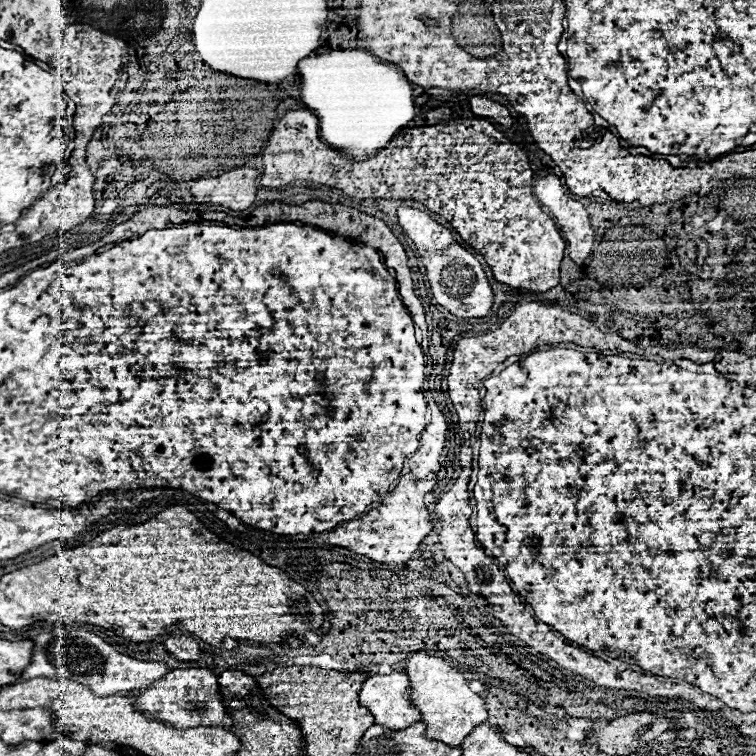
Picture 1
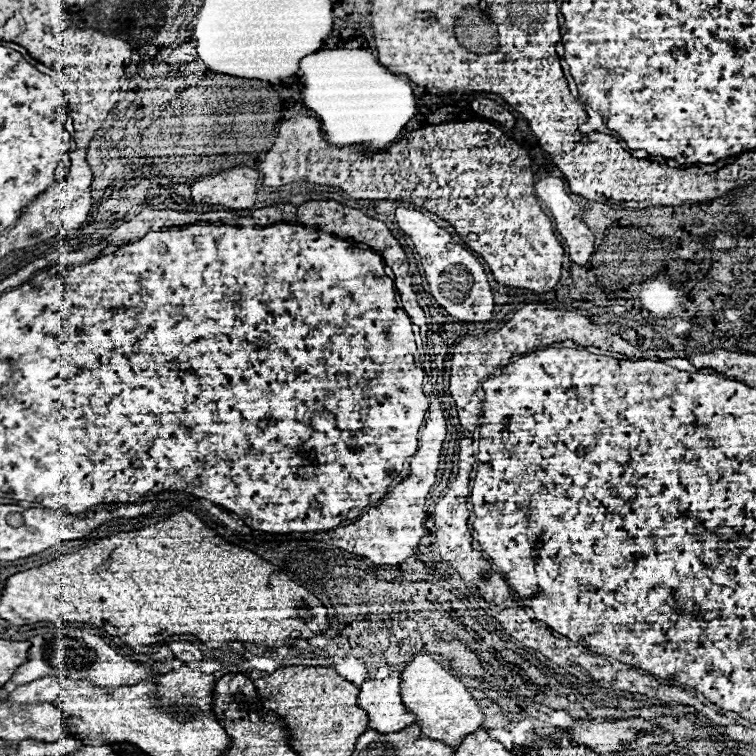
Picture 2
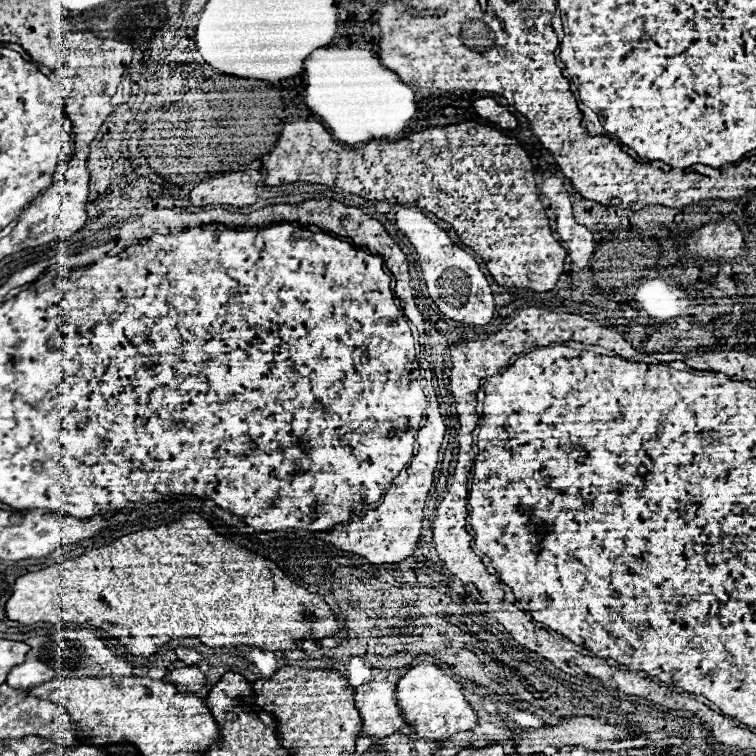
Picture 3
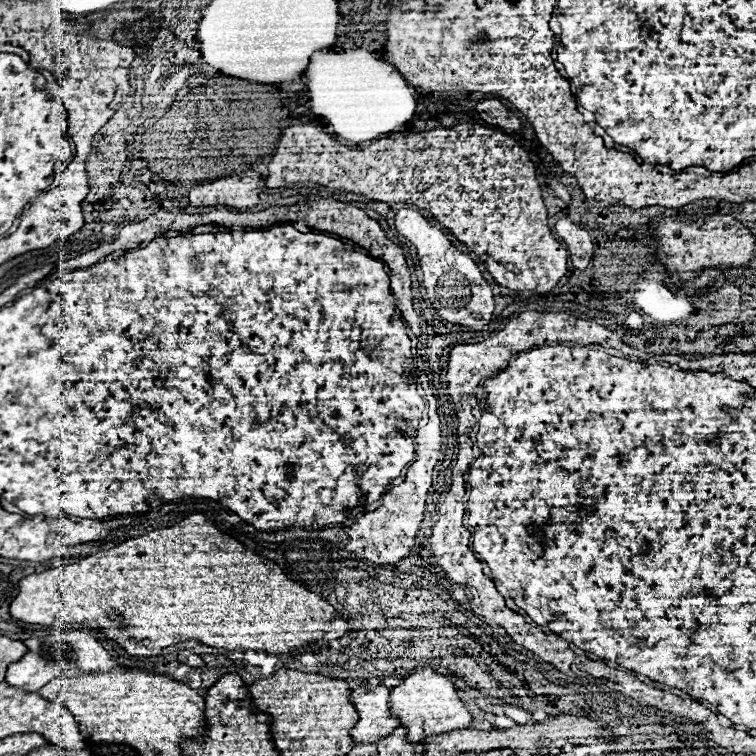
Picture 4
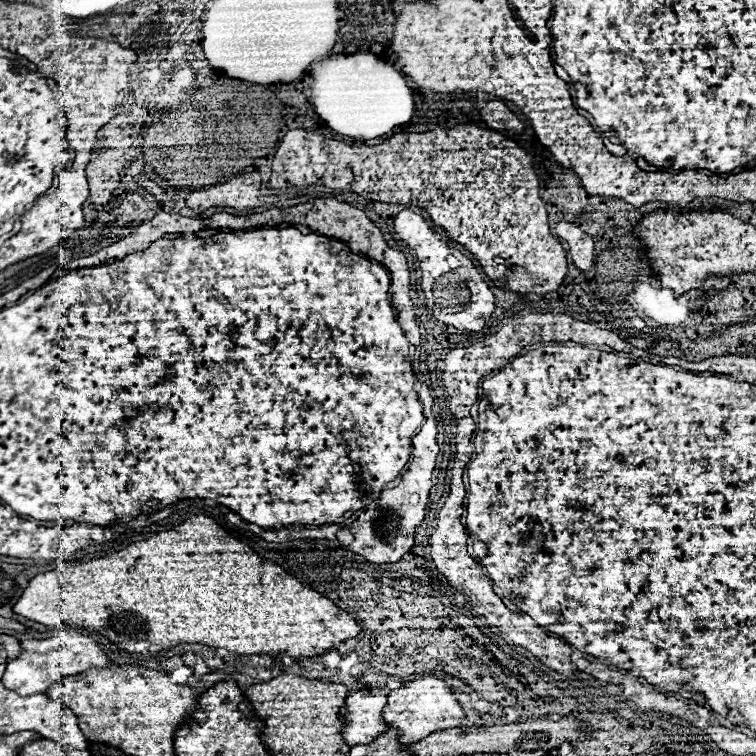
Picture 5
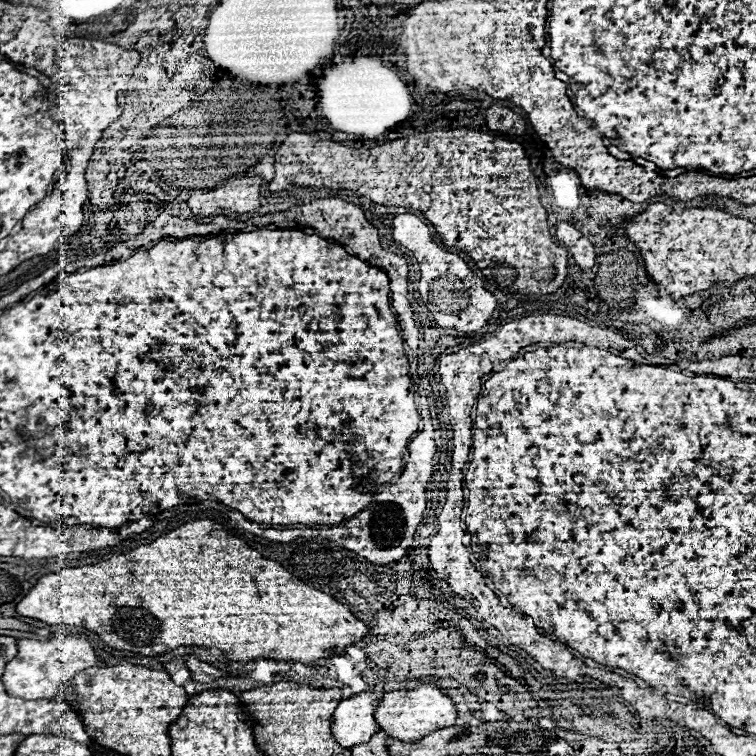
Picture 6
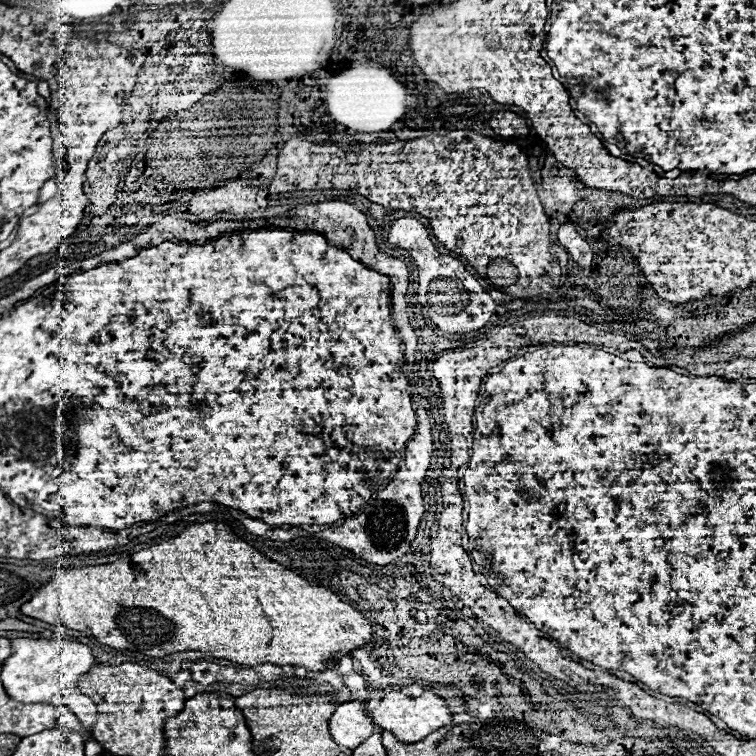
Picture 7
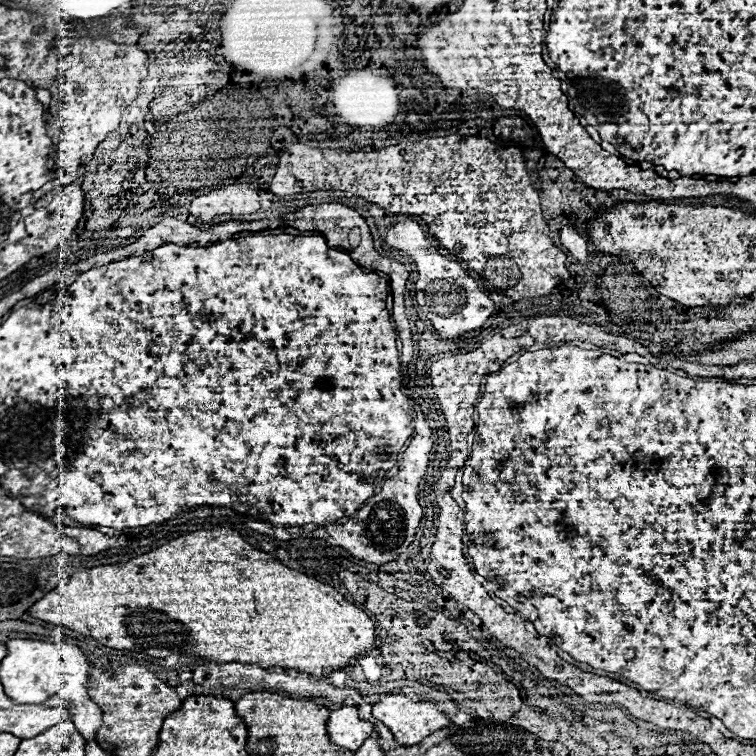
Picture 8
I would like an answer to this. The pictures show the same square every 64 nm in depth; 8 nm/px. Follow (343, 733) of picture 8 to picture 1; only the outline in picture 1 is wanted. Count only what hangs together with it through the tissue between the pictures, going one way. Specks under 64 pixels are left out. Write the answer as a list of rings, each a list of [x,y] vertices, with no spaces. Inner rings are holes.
[[[392,672],[388,676],[368,676],[360,690],[360,704],[370,708],[374,724],[390,730],[406,728],[420,722],[422,716],[408,700],[410,684],[404,672]]]

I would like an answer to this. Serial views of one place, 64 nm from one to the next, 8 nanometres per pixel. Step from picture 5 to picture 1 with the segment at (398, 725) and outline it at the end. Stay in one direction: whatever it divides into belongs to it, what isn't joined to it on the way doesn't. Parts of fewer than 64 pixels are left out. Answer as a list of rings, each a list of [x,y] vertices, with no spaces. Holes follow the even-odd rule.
[[[414,652],[408,660],[406,676],[410,680],[410,700],[422,714],[426,736],[448,746],[460,746],[478,724],[486,722],[488,712],[484,708],[484,700],[468,688],[464,674],[452,668],[446,660],[428,656],[426,652]]]

